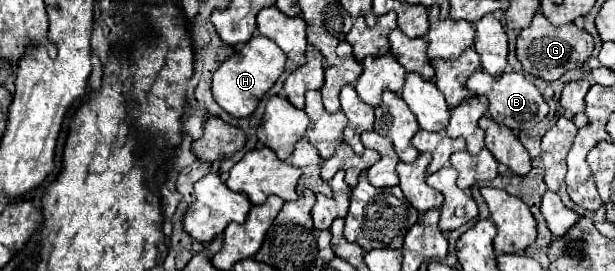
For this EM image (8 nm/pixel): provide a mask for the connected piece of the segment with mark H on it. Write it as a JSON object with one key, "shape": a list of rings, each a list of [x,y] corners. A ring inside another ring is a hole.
{"shape":[[[254,36],[214,72],[212,96],[230,116],[246,118],[256,110],[260,98],[280,78],[280,74],[284,72],[284,64],[286,64],[284,52],[270,38]]]}

